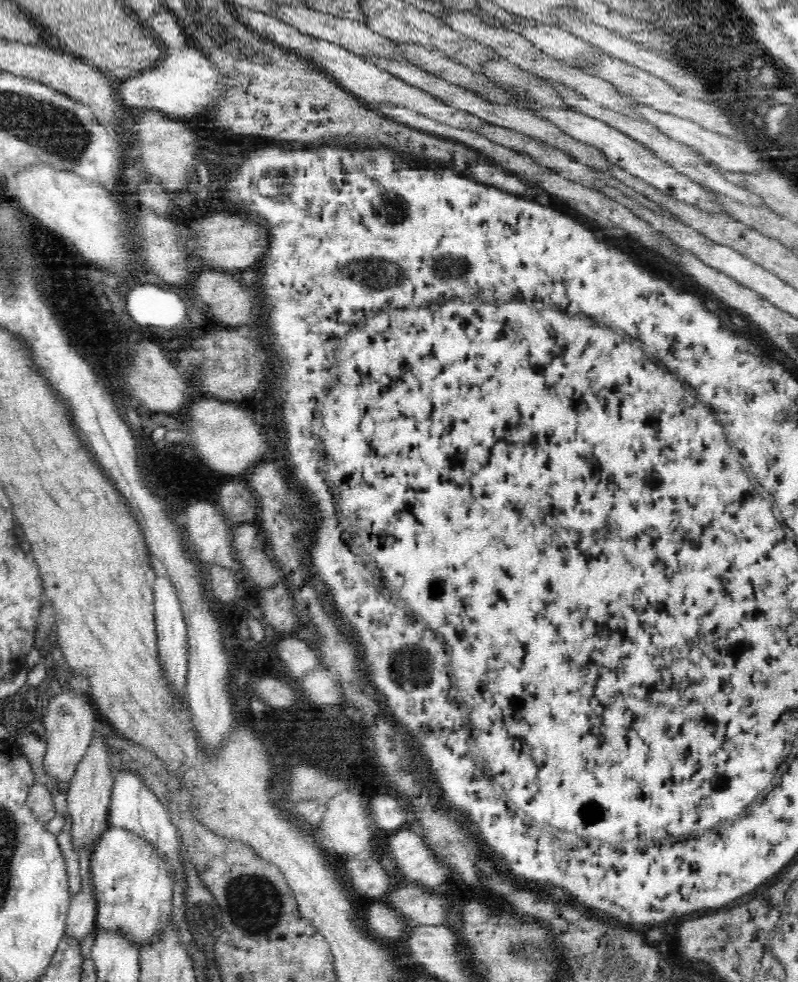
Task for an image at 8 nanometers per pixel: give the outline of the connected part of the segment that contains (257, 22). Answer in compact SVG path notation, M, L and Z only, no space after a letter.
M230 3L230 9L238 15L238 18L243 23L246 23L256 35L262 36L267 40L272 40L282 48L296 51L298 55L304 55L314 59L314 61L326 70L340 83L346 90L359 97L367 105L382 105L382 106L396 106L399 108L406 108L418 114L423 114L426 118L431 118L440 122L440 124L447 124L454 128L461 128L462 130L469 130L470 132L478 133L480 128L488 126L489 122L470 113L460 109L453 108L445 104L442 99L410 84L402 79L394 76L394 74L381 70L375 66L373 62L364 59L359 54L352 51L345 50L332 42L314 38L308 34L298 31L294 26L285 23L284 21L271 17L262 12L256 12L244 7L238 7L236 4Z

